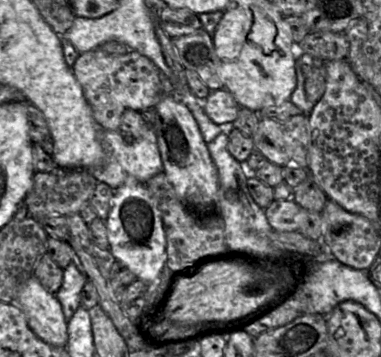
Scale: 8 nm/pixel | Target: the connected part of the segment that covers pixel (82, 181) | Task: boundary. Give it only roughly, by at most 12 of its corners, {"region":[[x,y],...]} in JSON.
{"region":[[88,169],[35,171],[30,216],[67,218],[89,203]]}

